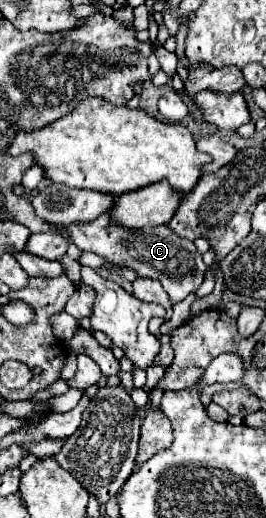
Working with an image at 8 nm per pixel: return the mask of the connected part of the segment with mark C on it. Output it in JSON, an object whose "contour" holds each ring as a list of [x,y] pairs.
{"contour":[[[102,213],[98,219],[82,225],[72,225],[70,229],[62,229],[70,235],[70,239],[82,249],[82,251],[94,251],[96,255],[106,257],[112,263],[136,269],[142,277],[152,277],[162,283],[166,293],[170,295],[172,303],[182,301],[188,293],[196,291],[200,287],[206,265],[202,261],[202,255],[198,253],[196,245],[188,239],[176,237],[166,225],[160,227],[144,227],[144,229],[126,229],[120,225],[114,225],[108,217],[108,213]]]}

